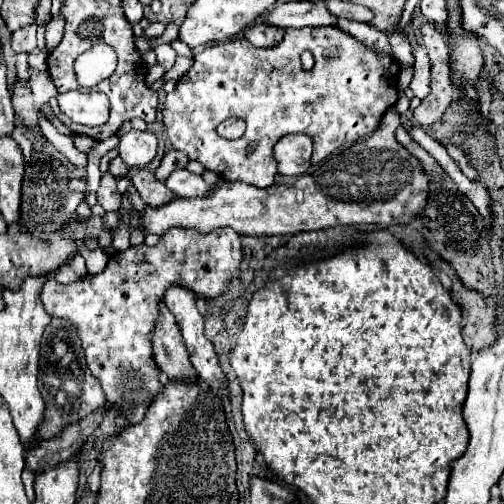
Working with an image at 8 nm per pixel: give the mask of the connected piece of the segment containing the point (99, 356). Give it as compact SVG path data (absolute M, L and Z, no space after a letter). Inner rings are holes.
M220 228L212 234L168 230L152 248L140 244L116 252L100 274L68 285L50 277L42 286L40 299L48 314L73 323L82 340L90 372L100 380L110 408L122 414L126 424L136 424L164 388L160 382L160 368L152 362L152 326L156 326L164 290L168 290L168 286L184 286L204 300L216 300L228 290L240 264L240 234L232 228ZM54 298L62 298L64 302L56 304L52 302Z

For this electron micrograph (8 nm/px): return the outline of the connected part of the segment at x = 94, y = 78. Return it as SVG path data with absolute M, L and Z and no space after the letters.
M98 43L82 53L75 61L77 81L82 88L92 88L100 80L108 78L117 66L115 51L106 44Z

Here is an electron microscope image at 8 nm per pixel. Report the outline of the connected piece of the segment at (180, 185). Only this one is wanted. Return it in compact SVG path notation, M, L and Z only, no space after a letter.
M174 170L166 178L166 186L176 194L176 196L186 196L186 198L196 198L208 194L212 186L208 186L202 176L192 174L188 170Z

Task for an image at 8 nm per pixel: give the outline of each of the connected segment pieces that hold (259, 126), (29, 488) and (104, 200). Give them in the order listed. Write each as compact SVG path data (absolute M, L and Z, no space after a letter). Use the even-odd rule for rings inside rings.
M292 28L286 30L284 40L274 48L256 48L246 38L234 38L194 54L190 70L176 82L176 88L166 94L162 122L174 150L186 152L190 160L200 162L206 170L216 172L224 180L240 180L266 188L274 184L276 176L272 148L284 134L308 134L312 138L312 164L318 164L342 144L352 144L372 134L382 114L398 100L398 72L400 66L392 56L370 52L356 38L338 28ZM304 50L314 54L316 64L312 70L302 70L300 54ZM230 116L238 116L246 122L246 132L238 140L226 140L216 132L218 124Z
M24 469L22 473L22 482L24 484L26 496L30 502L34 502L34 480L35 474L28 469Z
M108 172L102 174L102 180L100 180L100 188L98 188L98 204L104 208L104 210L118 210L120 208L120 194L116 190L116 178Z

